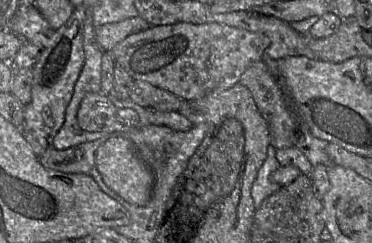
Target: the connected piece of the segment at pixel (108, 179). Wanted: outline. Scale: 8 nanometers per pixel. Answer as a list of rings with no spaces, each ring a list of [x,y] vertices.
[[[126,136],[106,138],[95,154],[95,167],[105,185],[125,201],[145,206],[151,199],[155,176],[152,169],[139,157],[135,144]]]

